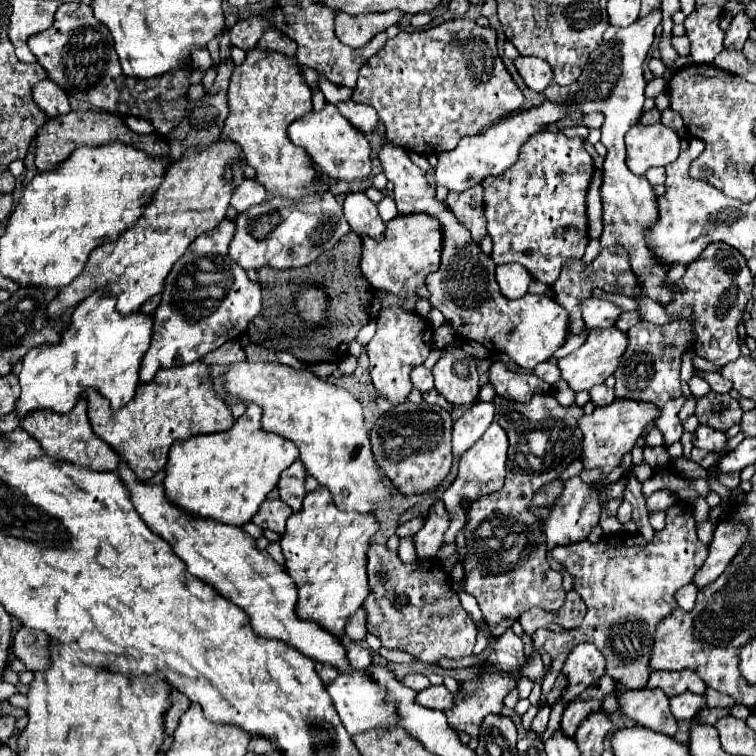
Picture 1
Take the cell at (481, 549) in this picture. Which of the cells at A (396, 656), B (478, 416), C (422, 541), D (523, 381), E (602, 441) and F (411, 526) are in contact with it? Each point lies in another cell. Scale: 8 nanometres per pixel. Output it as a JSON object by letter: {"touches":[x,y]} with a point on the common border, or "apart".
{"A":"apart","B":{"touches":[494,411]},"C":"apart","D":{"touches":[523,402]},"E":{"touches":[582,435]},"F":"apart"}

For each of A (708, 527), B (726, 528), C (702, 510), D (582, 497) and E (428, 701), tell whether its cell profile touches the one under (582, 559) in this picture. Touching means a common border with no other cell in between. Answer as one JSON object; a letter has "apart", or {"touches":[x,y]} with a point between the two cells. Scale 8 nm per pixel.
{"A":{"touches":[698,538]},"B":{"touches":[701,565]},"C":{"touches":[693,514]},"D":{"touches":[567,545]},"E":"apart"}

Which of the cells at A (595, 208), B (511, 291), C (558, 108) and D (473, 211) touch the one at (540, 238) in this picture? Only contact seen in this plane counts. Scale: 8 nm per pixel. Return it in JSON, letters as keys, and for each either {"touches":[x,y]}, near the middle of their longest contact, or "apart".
{"A":{"touches":[586,205]},"B":{"touches":[519,264]},"C":{"touches":[516,160]},"D":{"touches":[483,208]}}

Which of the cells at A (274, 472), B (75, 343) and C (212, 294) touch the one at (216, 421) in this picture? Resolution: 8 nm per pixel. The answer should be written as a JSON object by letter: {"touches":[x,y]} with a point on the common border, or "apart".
{"A":{"touches":[194,436]},"B":{"touches":[108,398]},"C":{"touches":[169,368]}}

